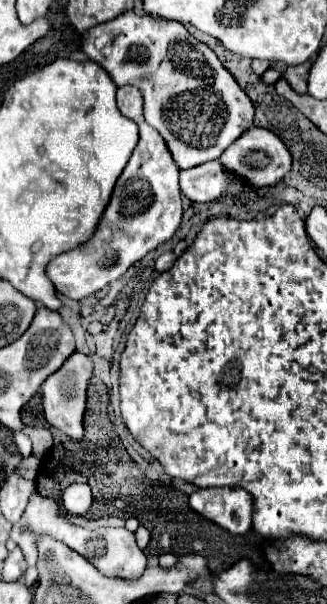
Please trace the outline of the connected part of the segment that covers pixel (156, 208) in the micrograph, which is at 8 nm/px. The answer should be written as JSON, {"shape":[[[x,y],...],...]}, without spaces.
{"shape":[[[134,85],[118,87],[116,101],[122,115],[138,123],[140,141],[116,181],[110,203],[102,213],[94,235],[84,245],[54,257],[46,267],[46,275],[54,283],[54,289],[76,301],[98,293],[108,283],[122,277],[130,265],[138,263],[148,251],[168,241],[182,221],[182,195],[178,185],[180,169],[174,163],[164,139],[144,119],[142,91]]]}

